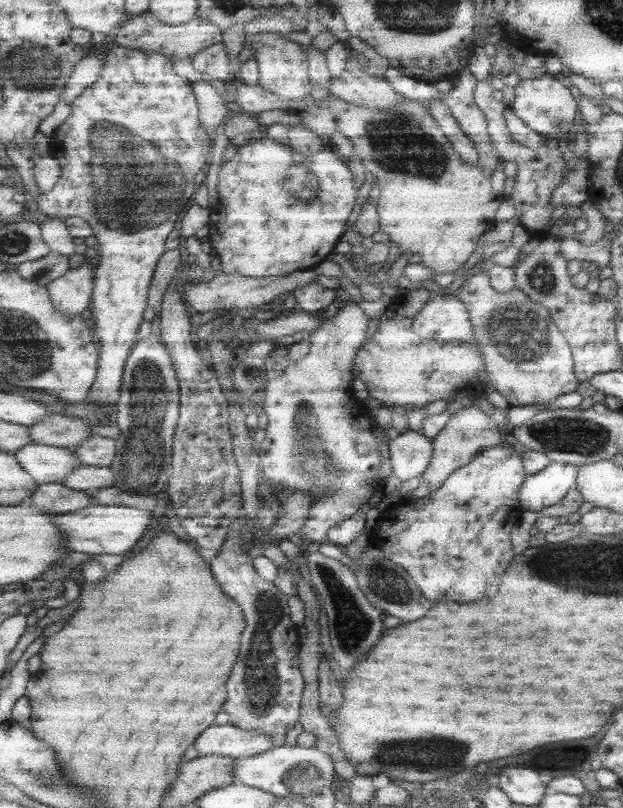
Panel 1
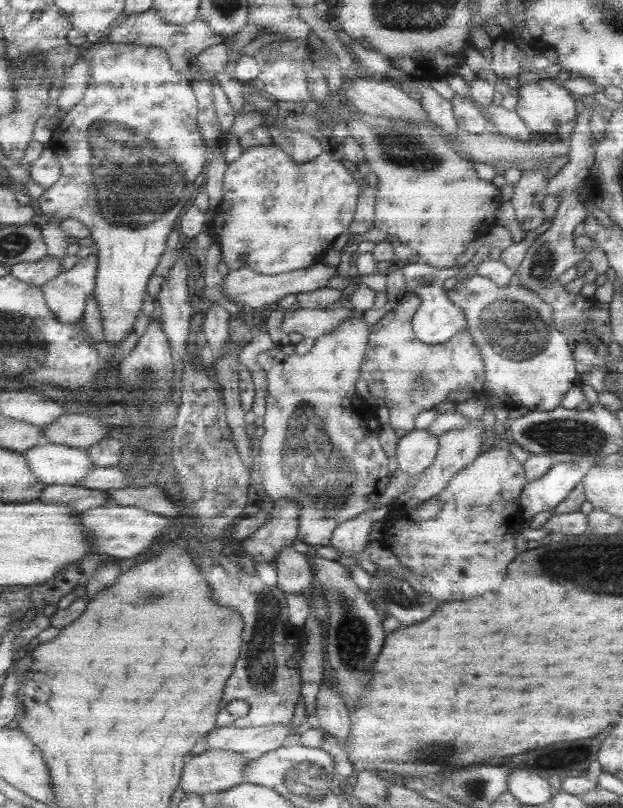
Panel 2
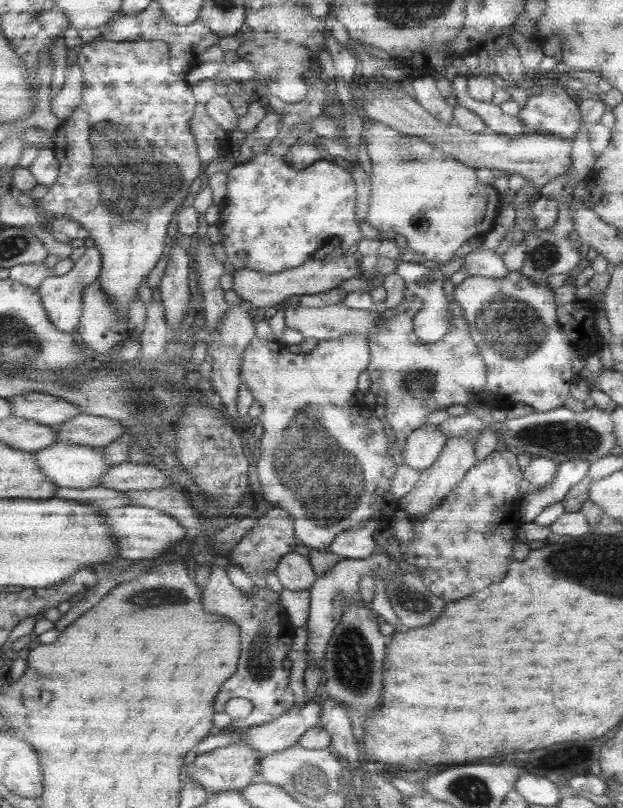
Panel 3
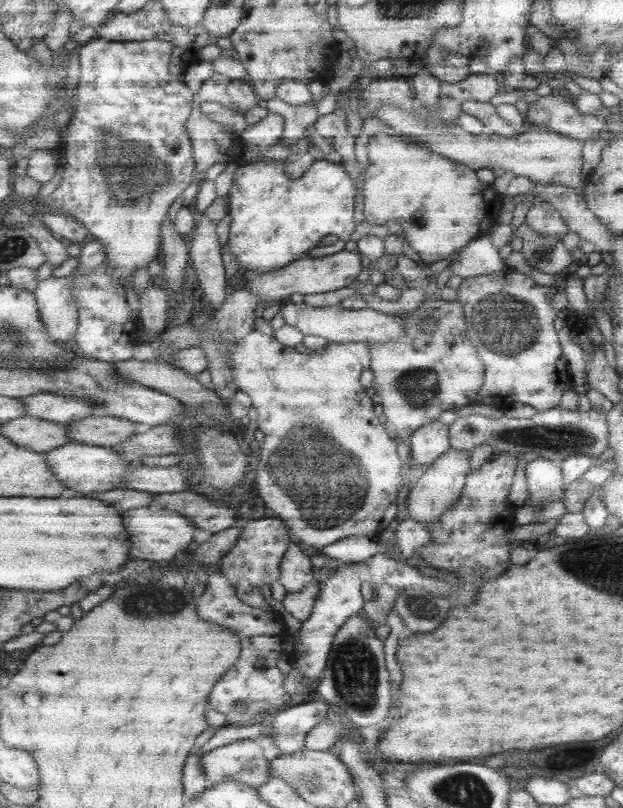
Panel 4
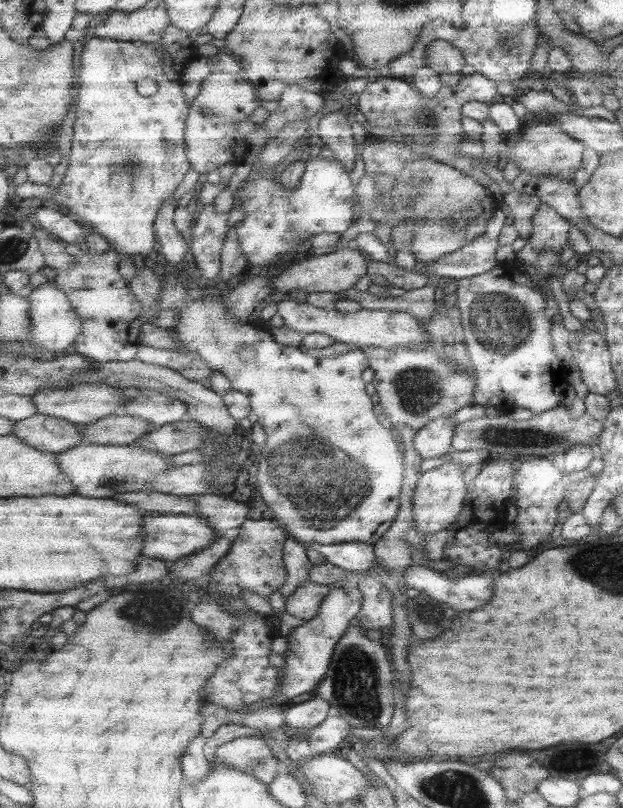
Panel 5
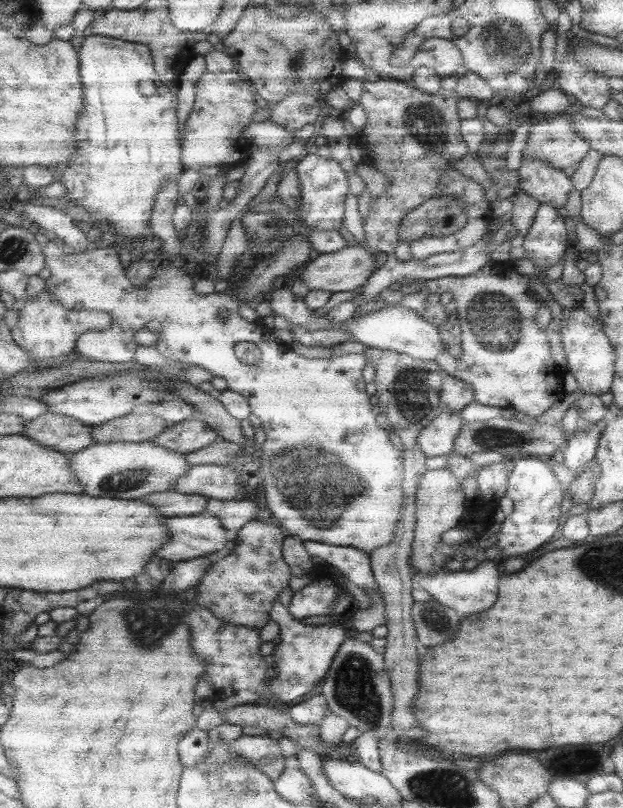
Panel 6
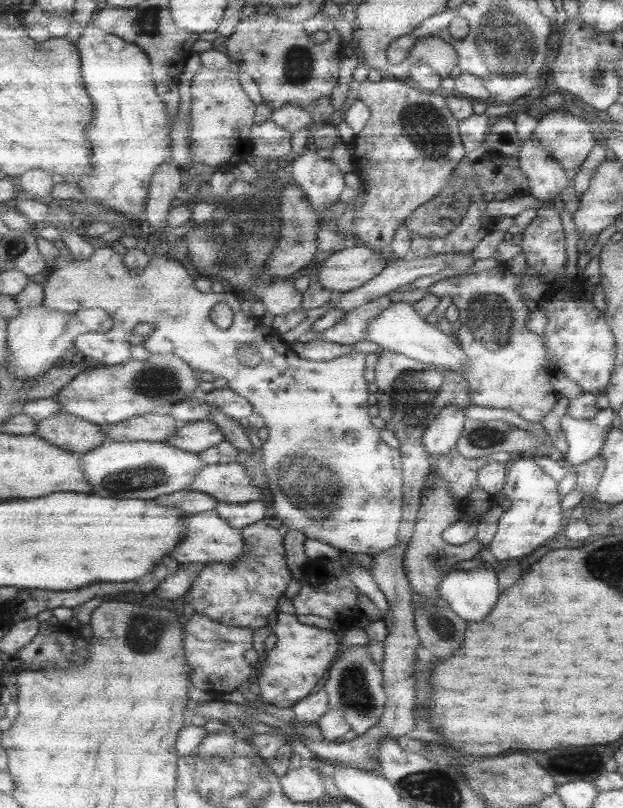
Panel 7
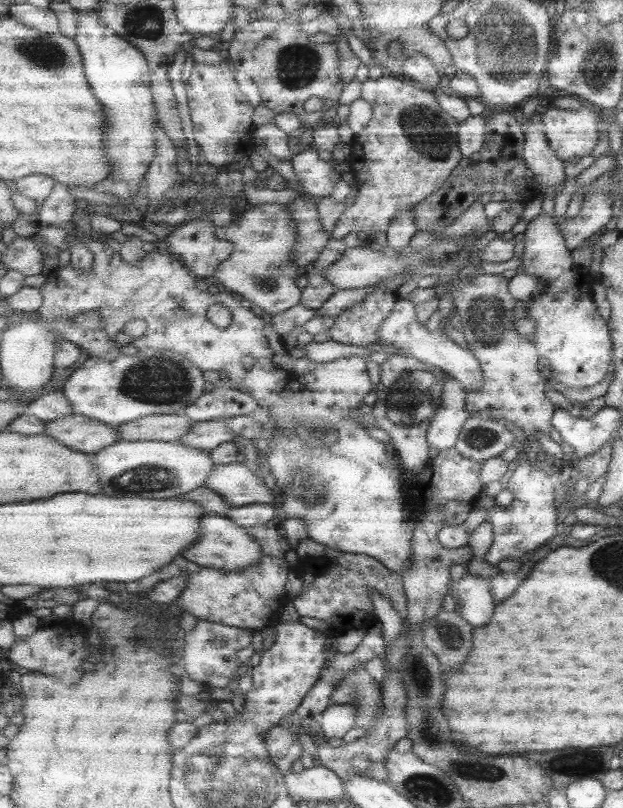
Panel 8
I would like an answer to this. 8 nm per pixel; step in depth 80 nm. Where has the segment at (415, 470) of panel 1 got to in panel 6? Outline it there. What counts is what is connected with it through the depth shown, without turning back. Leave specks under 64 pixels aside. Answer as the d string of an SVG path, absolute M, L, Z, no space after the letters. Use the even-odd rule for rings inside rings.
M460 412L441 413L421 431L419 446L429 456L445 456L454 451L455 439L464 425Z

